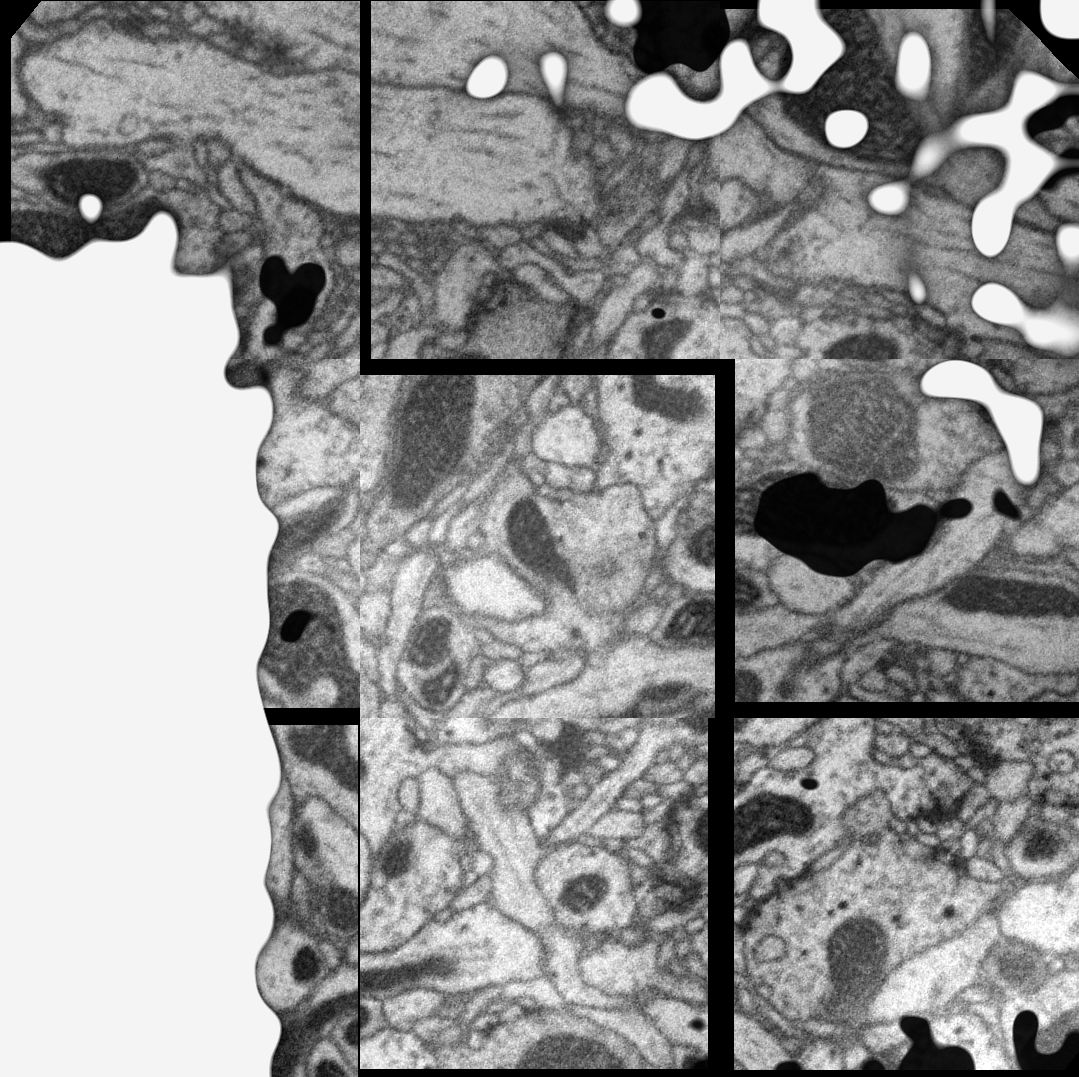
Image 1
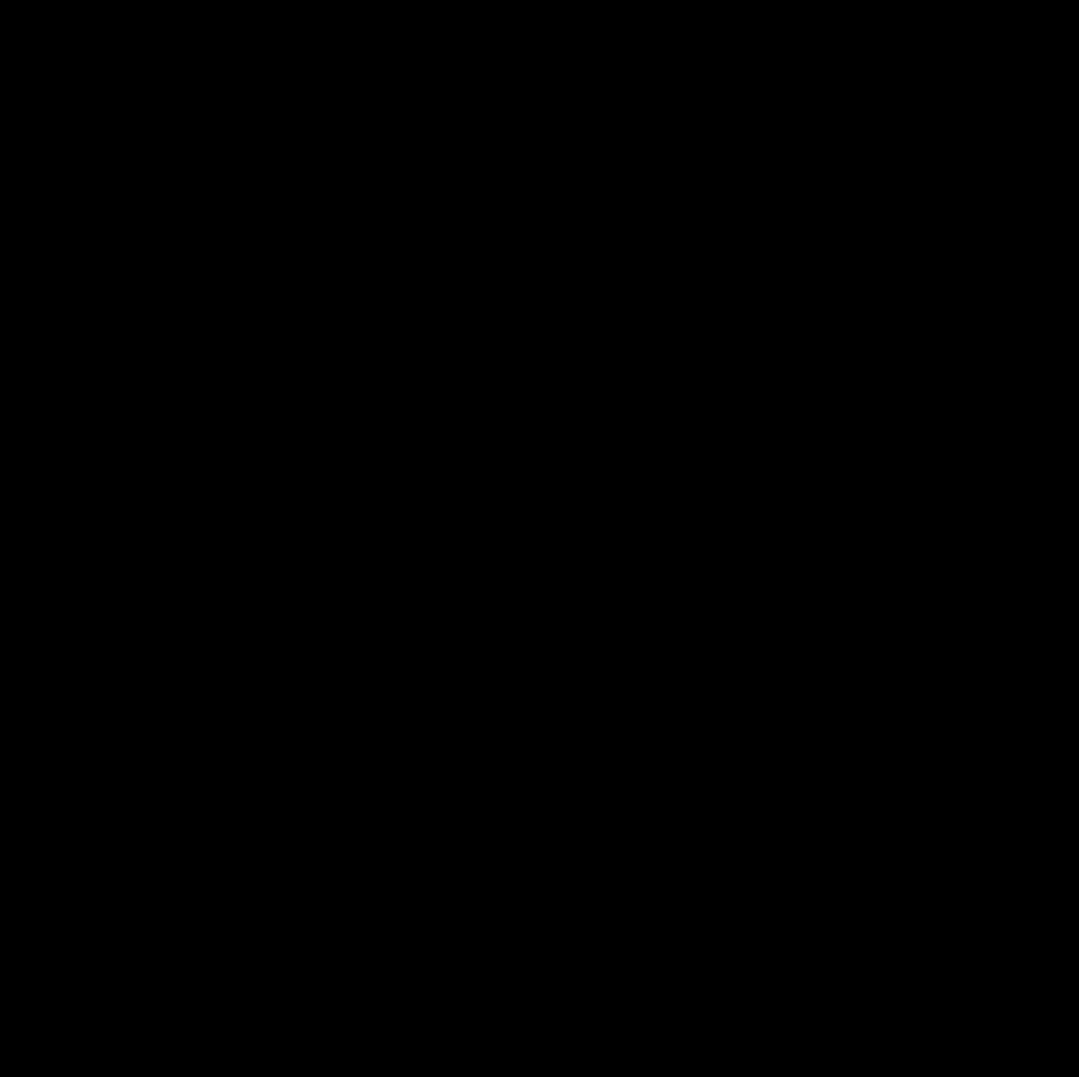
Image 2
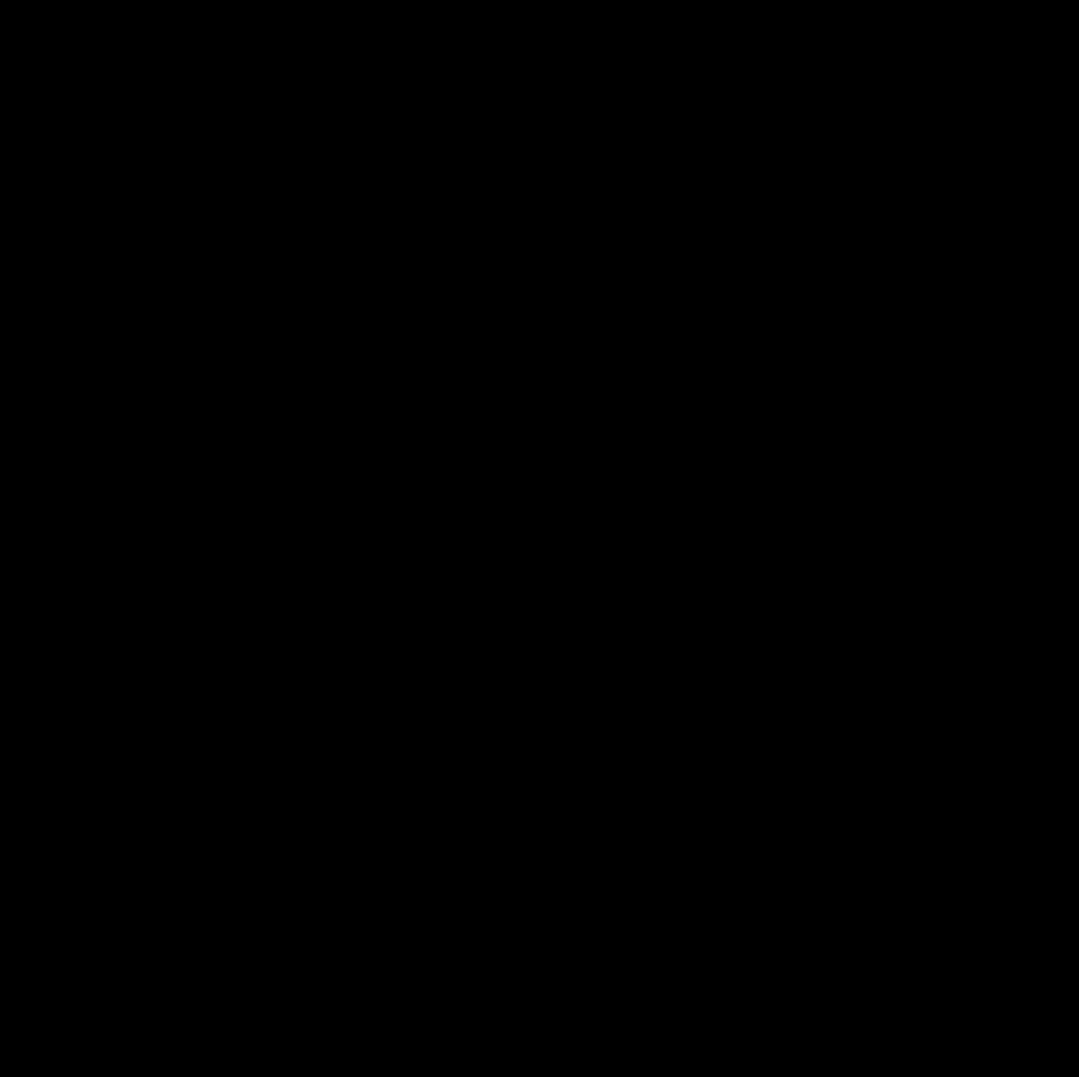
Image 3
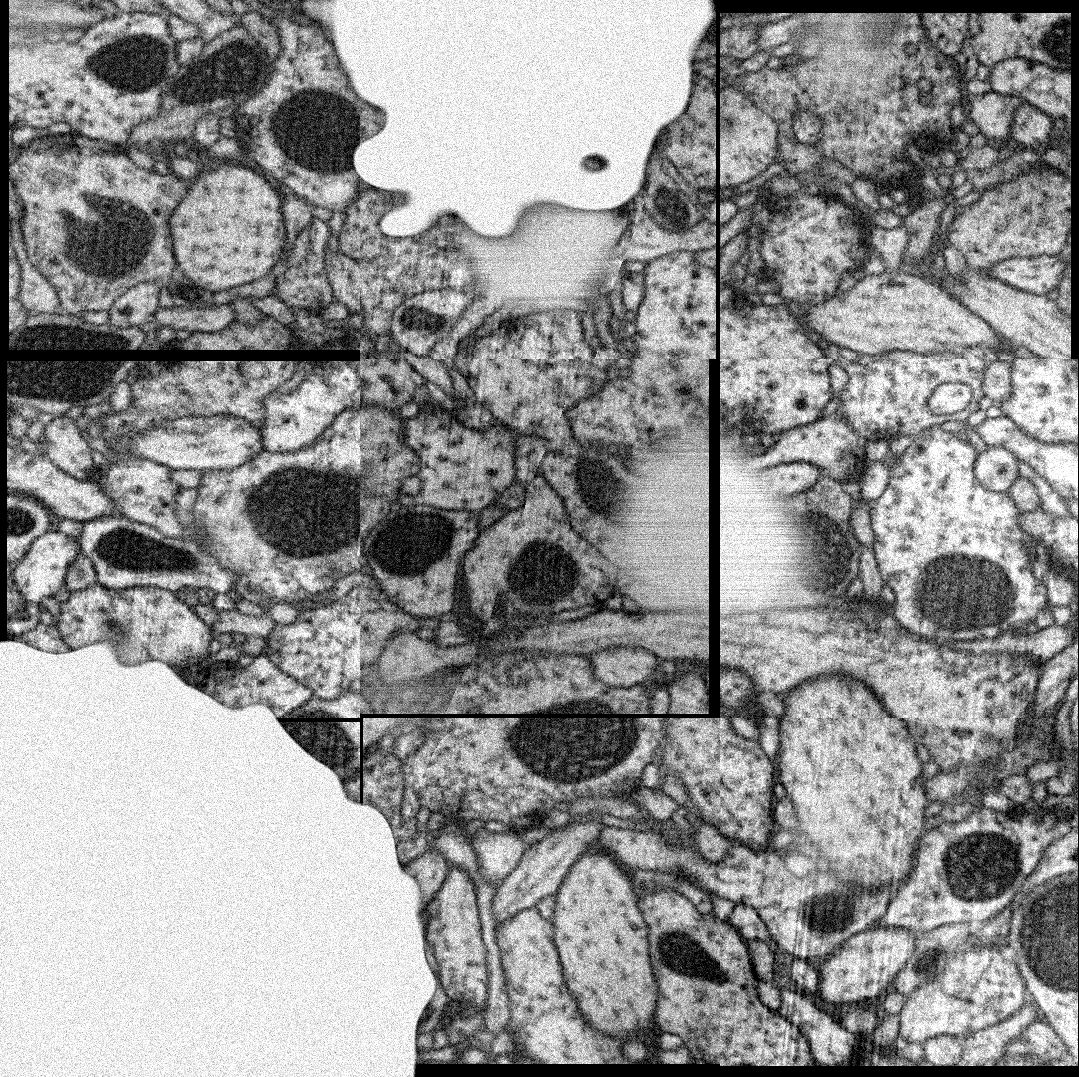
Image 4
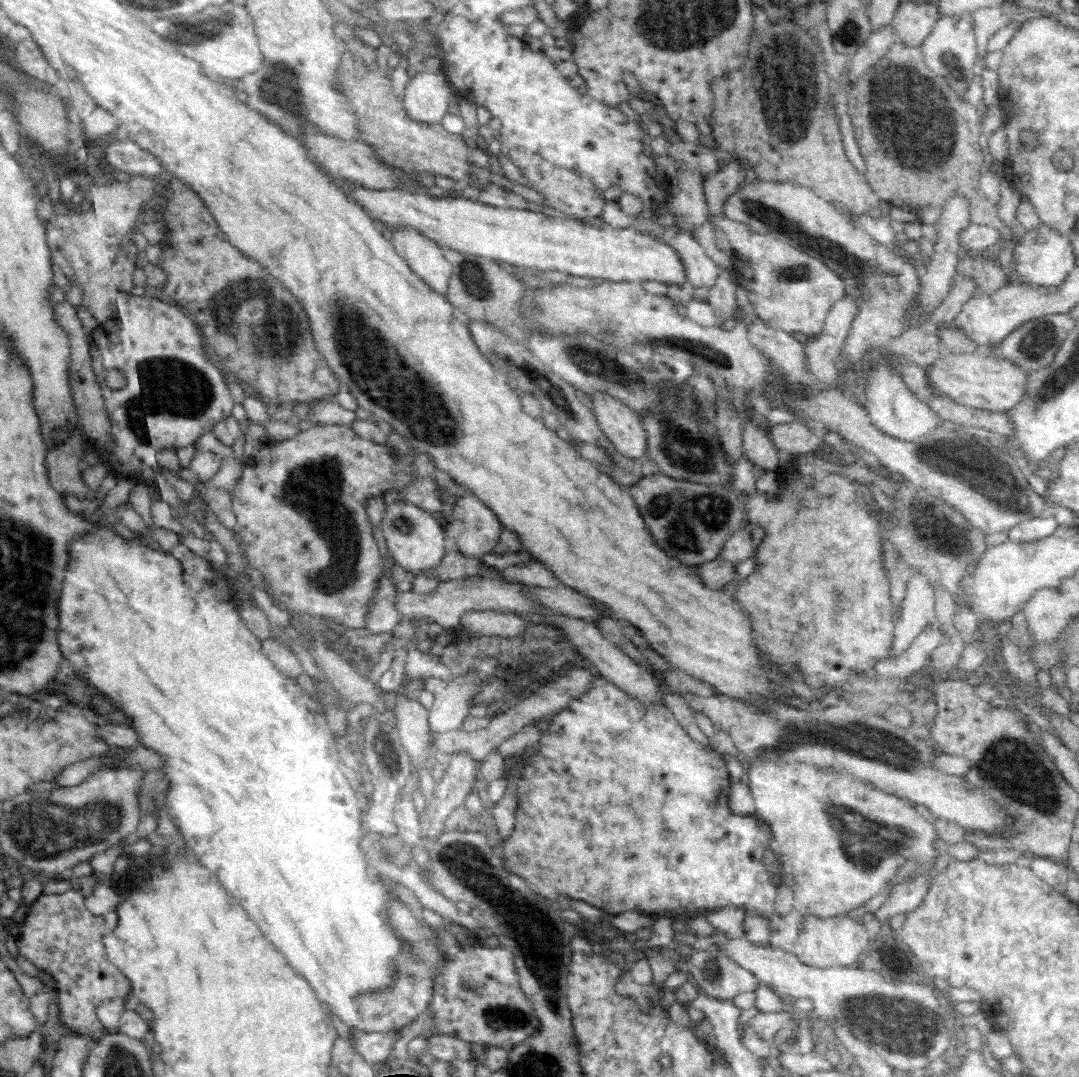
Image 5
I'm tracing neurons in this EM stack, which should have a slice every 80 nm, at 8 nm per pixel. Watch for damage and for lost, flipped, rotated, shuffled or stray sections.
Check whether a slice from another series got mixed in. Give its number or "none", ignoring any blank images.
4

